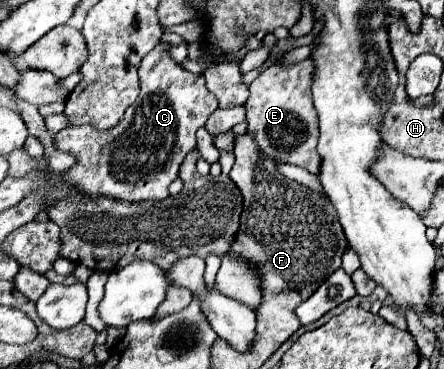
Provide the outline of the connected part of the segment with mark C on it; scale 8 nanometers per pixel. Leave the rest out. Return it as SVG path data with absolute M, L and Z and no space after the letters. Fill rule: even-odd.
M158 44L144 56L138 68L140 94L114 128L100 132L84 124L56 134L58 146L74 152L78 158L78 164L64 174L70 186L80 188L92 198L110 196L126 202L168 198L168 186L178 178L180 164L196 148L196 130L218 108L218 100L204 86L204 76L184 70L168 56L166 48L168 44Z

